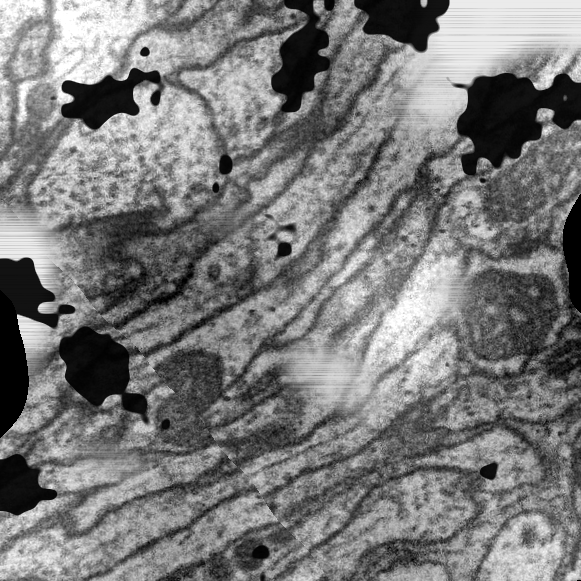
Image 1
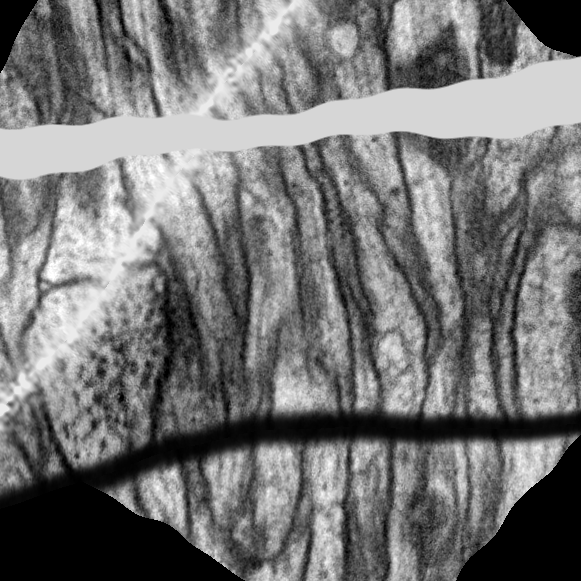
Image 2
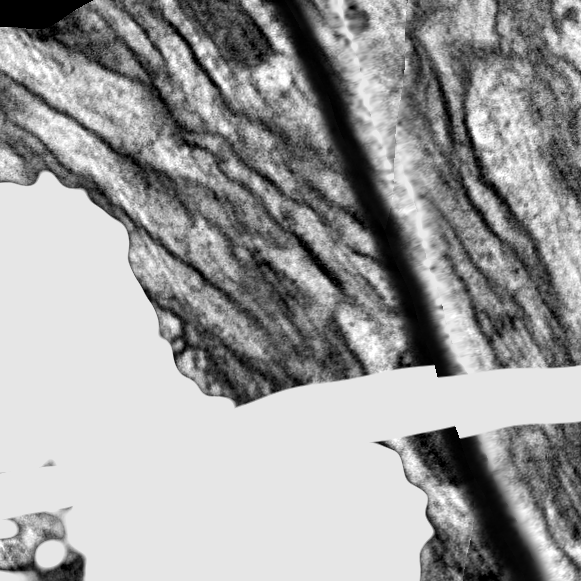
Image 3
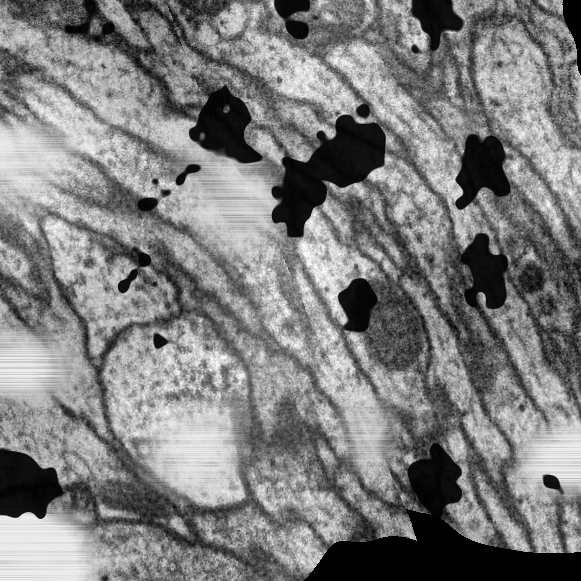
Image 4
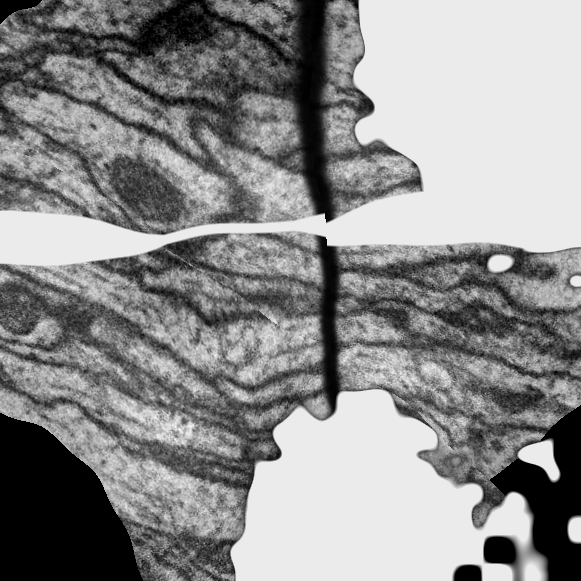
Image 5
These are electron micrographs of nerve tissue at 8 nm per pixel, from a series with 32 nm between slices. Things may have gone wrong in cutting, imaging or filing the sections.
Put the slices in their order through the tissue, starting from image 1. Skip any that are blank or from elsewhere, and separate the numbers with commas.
1, 4, 3, 2, 5

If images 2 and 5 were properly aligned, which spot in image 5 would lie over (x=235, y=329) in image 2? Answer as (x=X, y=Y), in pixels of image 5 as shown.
(x=280, y=148)

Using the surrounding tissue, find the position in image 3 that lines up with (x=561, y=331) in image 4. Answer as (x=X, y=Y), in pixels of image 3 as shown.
(x=539, y=434)

